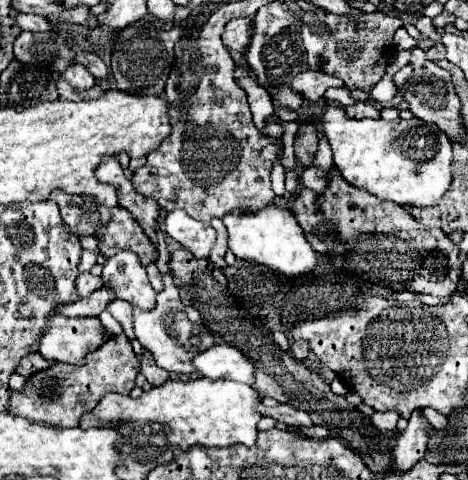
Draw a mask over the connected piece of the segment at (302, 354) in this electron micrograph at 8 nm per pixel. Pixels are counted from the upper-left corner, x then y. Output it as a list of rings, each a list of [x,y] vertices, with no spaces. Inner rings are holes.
[[[296,340],[296,342],[292,342],[292,346],[290,346],[290,352],[292,352],[292,356],[294,356],[296,360],[304,360],[304,358],[308,358],[308,354],[310,354],[310,348],[308,348],[306,340]]]

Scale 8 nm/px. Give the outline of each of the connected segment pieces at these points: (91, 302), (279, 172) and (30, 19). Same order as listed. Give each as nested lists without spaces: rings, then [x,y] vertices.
[[[100,288],[96,292],[92,292],[86,298],[80,298],[76,302],[70,304],[56,304],[54,306],[54,314],[64,314],[68,318],[82,318],[82,316],[98,316],[106,304],[114,300],[114,294],[110,294],[106,288]]]
[[[280,162],[274,164],[274,170],[272,170],[272,190],[276,192],[276,196],[284,196],[284,168]]]
[[[18,14],[16,22],[18,22],[18,26],[20,26],[22,30],[30,30],[30,32],[54,30],[54,24],[50,24],[46,18],[36,16],[36,14]]]

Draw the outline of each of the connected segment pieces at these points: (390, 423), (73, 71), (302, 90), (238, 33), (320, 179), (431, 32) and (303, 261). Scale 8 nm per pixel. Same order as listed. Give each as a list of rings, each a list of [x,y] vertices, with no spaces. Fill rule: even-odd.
[[[374,412],[370,416],[370,422],[378,428],[378,430],[396,430],[396,422],[400,420],[398,412]]]
[[[82,64],[70,66],[62,76],[64,76],[64,80],[66,80],[76,92],[84,92],[84,90],[88,90],[88,88],[92,88],[92,86],[96,84],[94,76],[92,76]]]
[[[302,66],[302,72],[298,72],[298,76],[294,76],[290,88],[294,92],[298,92],[302,98],[306,100],[320,100],[326,92],[326,88],[330,86],[344,86],[338,78],[322,72],[322,70],[312,70],[310,66]]]
[[[240,16],[240,18],[234,18],[226,24],[226,30],[222,34],[222,40],[224,40],[224,46],[232,48],[232,50],[238,50],[238,52],[244,52],[246,46],[250,44],[250,24],[252,24],[252,18],[250,16]]]
[[[318,166],[318,168],[306,168],[300,176],[300,186],[308,188],[308,190],[314,190],[314,192],[322,192],[324,186],[326,186],[326,180],[324,180],[324,172],[328,172],[328,166]]]
[[[421,16],[416,23],[416,28],[427,39],[432,40],[436,44],[442,44],[441,35],[436,32],[432,20],[429,17]]]
[[[270,204],[258,212],[252,212],[252,214],[230,212],[222,218],[222,222],[228,228],[228,248],[236,254],[236,258],[264,264],[270,270],[274,270],[286,278],[308,274],[318,264],[316,252],[312,250],[312,246],[304,238],[304,232],[298,226],[292,212],[286,208],[278,208],[278,206]]]

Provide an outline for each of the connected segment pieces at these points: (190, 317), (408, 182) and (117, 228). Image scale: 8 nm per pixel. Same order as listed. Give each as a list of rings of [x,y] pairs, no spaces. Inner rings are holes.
[[[162,274],[162,282],[164,282],[164,288],[162,288],[162,292],[156,294],[154,310],[140,310],[140,308],[132,310],[136,340],[146,350],[152,352],[152,356],[160,368],[166,368],[168,372],[190,374],[190,372],[194,372],[194,368],[190,366],[190,358],[204,352],[206,348],[214,346],[214,338],[202,324],[200,314],[192,306],[182,304],[172,276]]]
[[[328,108],[322,128],[334,152],[334,166],[356,188],[400,206],[434,206],[452,184],[452,142],[424,120],[352,120],[342,108]]]
[[[120,206],[112,208],[110,224],[102,226],[96,232],[96,238],[98,238],[98,248],[106,258],[118,254],[120,250],[132,250],[138,254],[144,266],[156,262],[156,246],[142,232],[142,228],[138,228],[134,216],[130,216],[130,212],[126,212]]]

